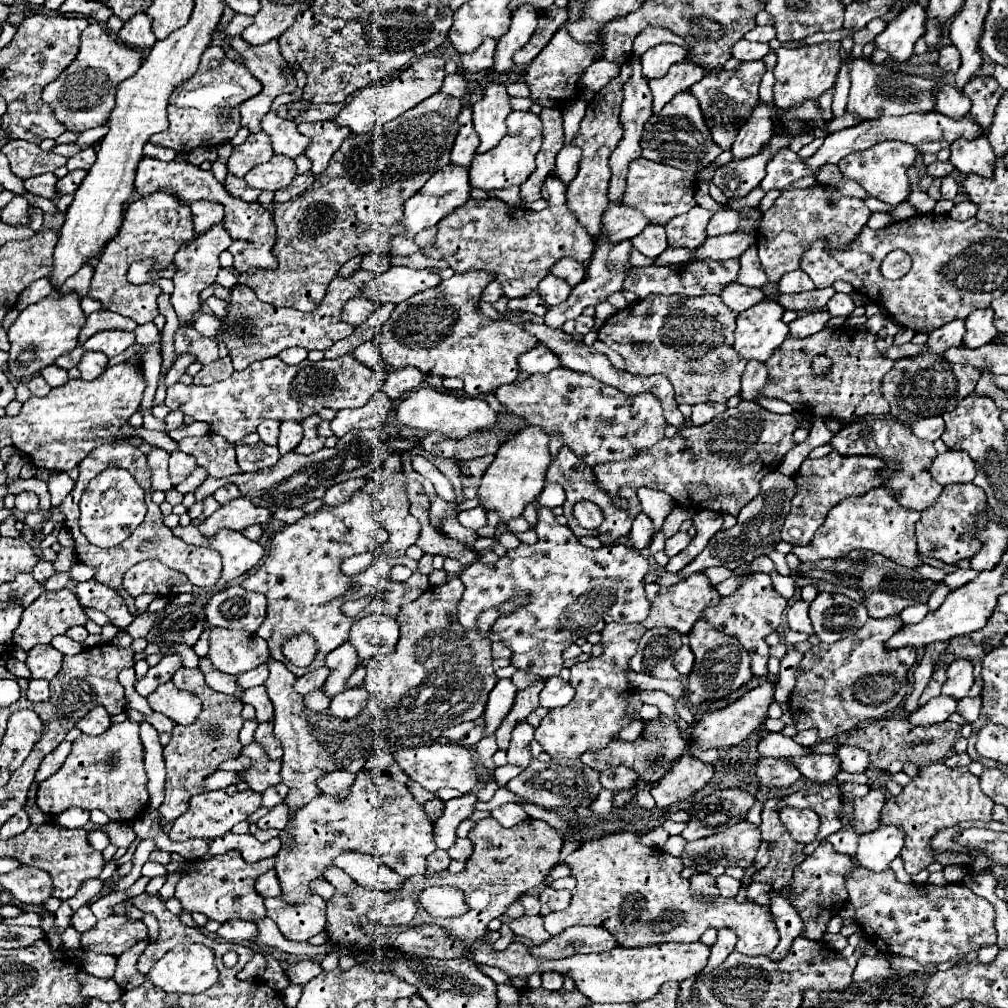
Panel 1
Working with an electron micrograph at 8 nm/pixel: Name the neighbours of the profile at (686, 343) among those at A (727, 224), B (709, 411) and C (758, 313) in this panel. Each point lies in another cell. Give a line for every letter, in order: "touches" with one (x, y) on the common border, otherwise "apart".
A: apart
B: touches (709, 402)
C: touches (734, 341)

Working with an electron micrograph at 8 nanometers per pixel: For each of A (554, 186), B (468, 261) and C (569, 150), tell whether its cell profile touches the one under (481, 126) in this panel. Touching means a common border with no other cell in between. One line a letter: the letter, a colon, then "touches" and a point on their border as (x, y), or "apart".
A: apart
B: apart
C: apart

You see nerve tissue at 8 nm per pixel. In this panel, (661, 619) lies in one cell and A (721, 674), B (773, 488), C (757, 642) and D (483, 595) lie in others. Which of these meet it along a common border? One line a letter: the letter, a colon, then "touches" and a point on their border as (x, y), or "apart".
A: touches (692, 627)
B: touches (678, 581)
C: touches (709, 606)
D: touches (649, 602)

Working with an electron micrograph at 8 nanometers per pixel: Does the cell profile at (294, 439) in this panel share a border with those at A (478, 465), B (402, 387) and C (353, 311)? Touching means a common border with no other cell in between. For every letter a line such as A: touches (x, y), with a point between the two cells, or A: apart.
A: apart
B: apart
C: apart

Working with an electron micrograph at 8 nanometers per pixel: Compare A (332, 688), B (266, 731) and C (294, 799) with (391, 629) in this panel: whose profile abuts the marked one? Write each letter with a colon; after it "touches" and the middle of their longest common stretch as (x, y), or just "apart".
A: touches (355, 651)
B: apart
C: touches (394, 647)

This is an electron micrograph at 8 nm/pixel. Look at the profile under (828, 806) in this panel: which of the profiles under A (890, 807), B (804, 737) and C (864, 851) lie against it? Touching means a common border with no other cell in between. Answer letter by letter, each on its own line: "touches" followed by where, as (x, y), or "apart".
A: apart
B: apart
C: apart

